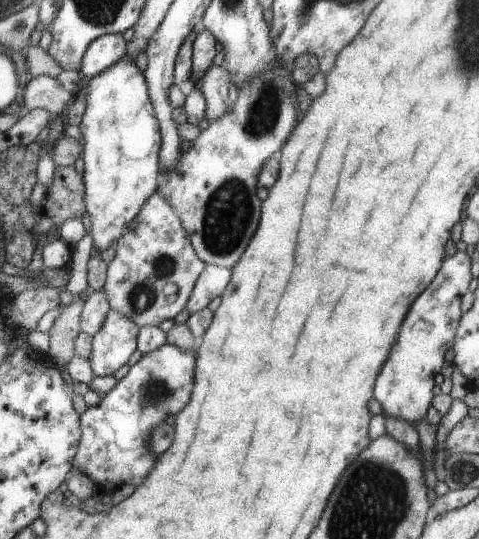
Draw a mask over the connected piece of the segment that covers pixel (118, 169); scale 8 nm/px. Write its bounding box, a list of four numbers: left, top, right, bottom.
[78,54,160,253]

